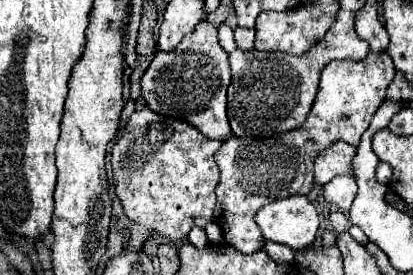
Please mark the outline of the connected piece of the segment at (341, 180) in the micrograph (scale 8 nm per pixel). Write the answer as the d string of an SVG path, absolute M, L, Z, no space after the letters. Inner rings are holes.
M338 175L330 183L324 185L326 201L340 207L340 211L348 211L356 197L356 181L352 175Z

